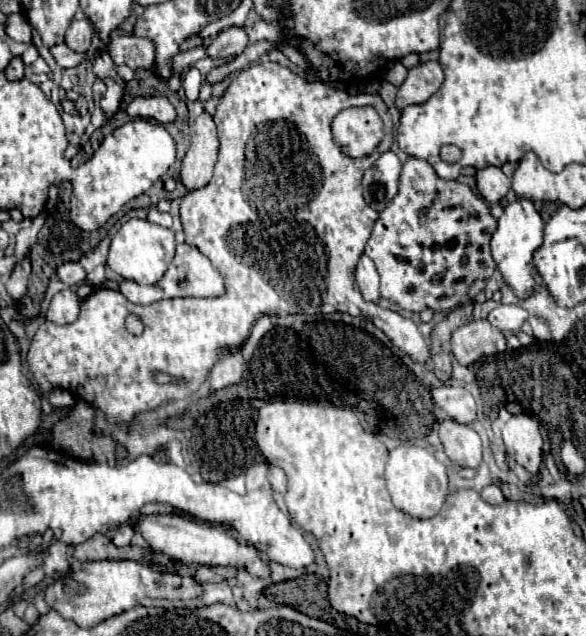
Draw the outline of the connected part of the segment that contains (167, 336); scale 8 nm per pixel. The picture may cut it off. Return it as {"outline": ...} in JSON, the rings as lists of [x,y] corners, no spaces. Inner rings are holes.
{"outline":[[[268,61],[246,67],[232,79],[216,107],[214,123],[220,137],[214,177],[206,187],[190,191],[180,201],[180,219],[184,219],[182,227],[186,233],[186,243],[196,245],[224,275],[226,295],[216,299],[166,299],[142,307],[130,303],[122,293],[104,287],[96,289],[82,301],[80,317],[74,323],[56,325],[52,321],[44,321],[32,339],[26,359],[44,395],[48,395],[54,387],[62,387],[74,397],[78,395],[88,401],[96,411],[104,411],[110,421],[130,421],[136,413],[156,409],[166,399],[182,399],[194,393],[210,373],[222,349],[238,349],[248,339],[254,321],[262,315],[286,317],[292,313],[334,311],[360,315],[382,329],[388,339],[416,363],[428,363],[430,347],[426,345],[420,329],[400,313],[382,309],[378,303],[364,301],[354,279],[354,265],[362,257],[372,227],[378,219],[378,213],[370,209],[362,197],[362,175],[364,169],[372,167],[380,153],[388,151],[394,141],[390,113],[382,97],[376,93],[350,95],[344,87],[306,83],[304,77]],[[362,105],[372,105],[380,113],[386,137],[372,155],[364,159],[350,159],[332,141],[330,121],[342,109]],[[296,129],[300,133],[300,145],[296,139]],[[294,221],[310,225],[314,237],[310,235],[310,227],[294,227]],[[278,223],[284,227],[282,233],[274,231]],[[128,315],[136,315],[144,323],[142,335],[136,337],[126,331],[124,319]],[[154,371],[164,371],[186,383],[158,385],[152,377]]]}

